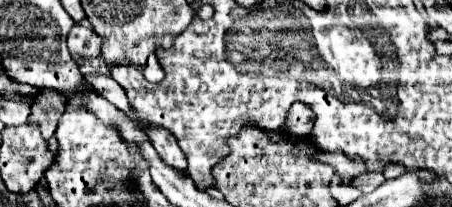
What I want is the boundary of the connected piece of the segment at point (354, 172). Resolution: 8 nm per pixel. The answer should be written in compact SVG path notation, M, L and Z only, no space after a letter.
M340 150L333 152L318 151L314 154L314 160L332 162L336 174L338 174L338 176L344 176L344 178L356 178L356 176L360 176L362 170L366 168L366 164L362 164L360 160L350 160L350 158Z

